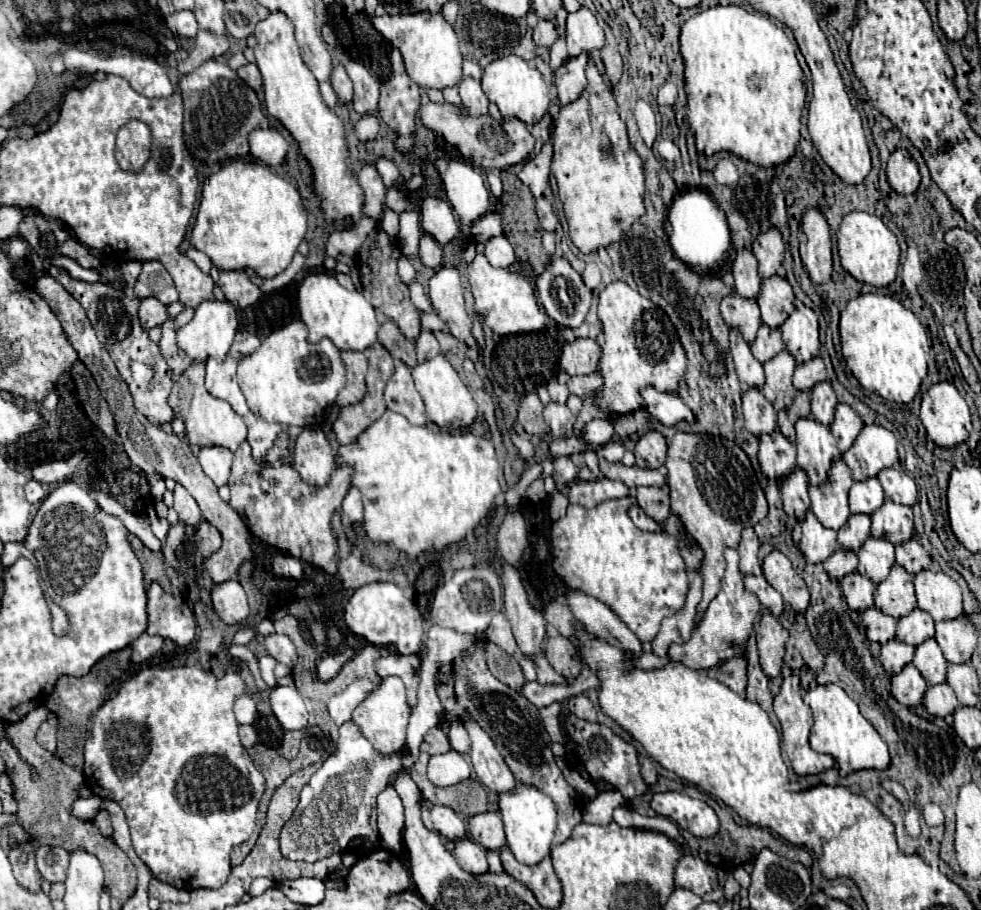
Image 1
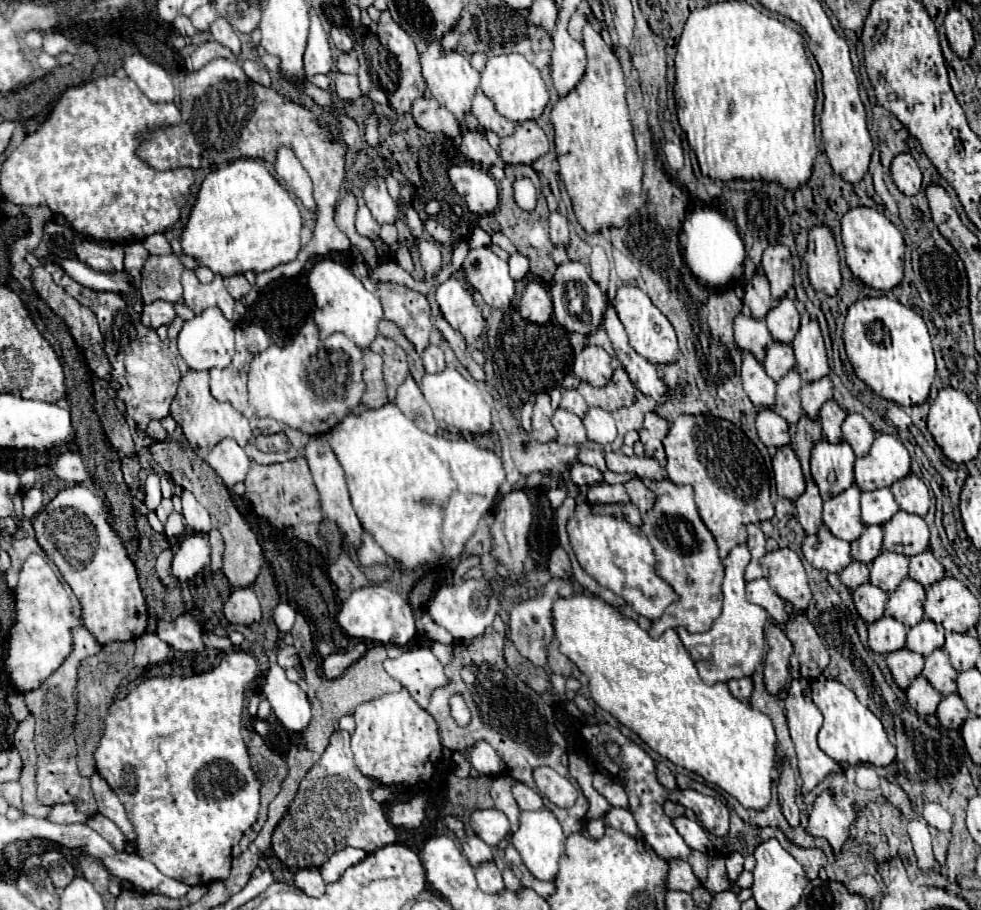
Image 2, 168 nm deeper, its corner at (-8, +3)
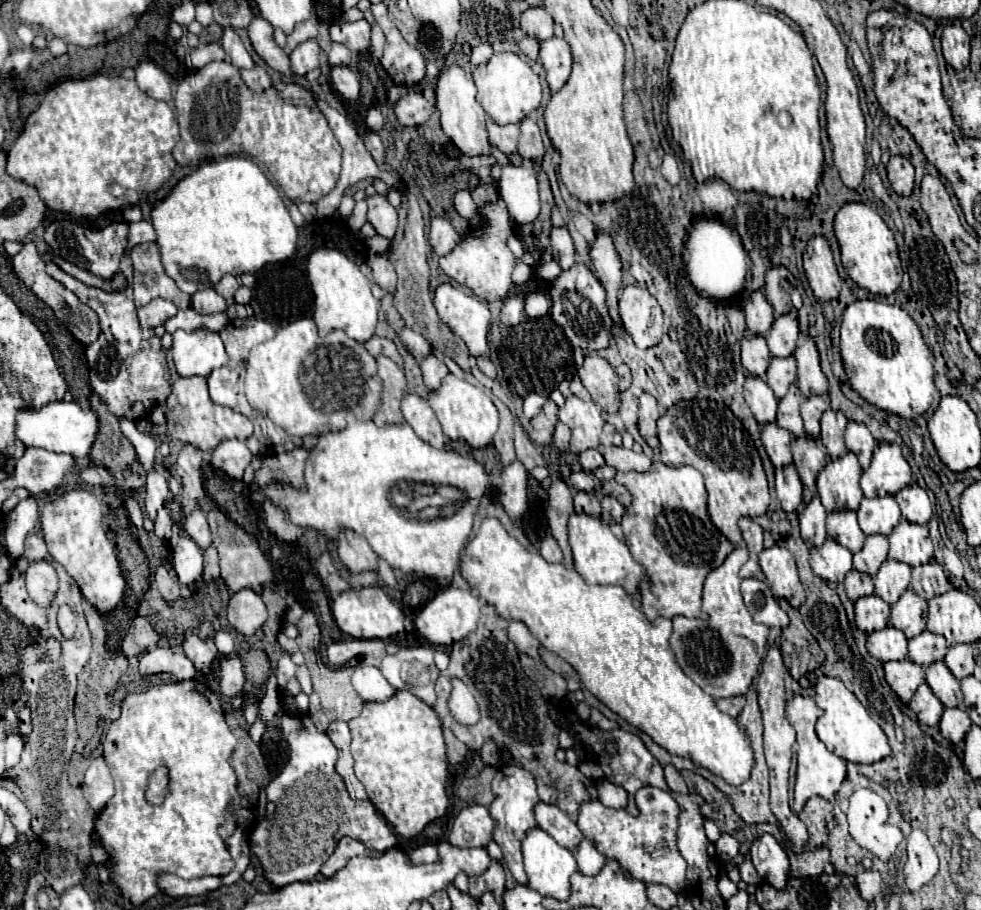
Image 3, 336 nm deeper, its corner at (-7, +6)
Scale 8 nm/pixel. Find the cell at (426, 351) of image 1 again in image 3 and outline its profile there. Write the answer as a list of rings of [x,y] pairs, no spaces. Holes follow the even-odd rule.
[[[430,354],[428,358],[424,358],[424,362],[420,362],[422,374],[424,374],[424,384],[428,390],[436,390],[442,382],[442,378],[448,374],[448,368],[442,360],[438,360],[434,354]]]

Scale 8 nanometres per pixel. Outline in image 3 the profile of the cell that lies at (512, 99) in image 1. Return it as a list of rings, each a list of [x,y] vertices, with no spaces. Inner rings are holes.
[[[514,52],[492,54],[486,64],[480,64],[474,70],[474,82],[478,86],[478,102],[482,104],[486,114],[498,124],[520,122],[530,112],[534,112],[542,100],[542,86],[538,74],[534,74],[532,68]]]

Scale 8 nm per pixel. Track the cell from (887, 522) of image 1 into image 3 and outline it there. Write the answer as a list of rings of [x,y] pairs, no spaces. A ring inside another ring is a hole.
[[[902,518],[900,526],[896,526],[892,534],[888,534],[888,540],[890,540],[890,552],[888,552],[890,560],[898,560],[908,566],[920,566],[932,560],[934,548],[926,526]]]

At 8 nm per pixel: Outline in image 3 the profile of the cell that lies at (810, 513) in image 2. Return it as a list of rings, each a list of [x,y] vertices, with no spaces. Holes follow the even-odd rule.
[[[816,496],[800,512],[800,532],[802,532],[802,538],[808,540],[812,546],[822,546],[822,542],[826,540],[824,520],[826,520],[826,510],[824,510],[820,498]]]

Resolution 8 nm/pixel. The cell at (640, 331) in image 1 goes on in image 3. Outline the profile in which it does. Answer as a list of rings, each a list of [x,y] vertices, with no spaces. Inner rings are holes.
[[[626,286],[620,292],[620,318],[638,348],[652,348],[662,340],[662,308],[646,288]]]

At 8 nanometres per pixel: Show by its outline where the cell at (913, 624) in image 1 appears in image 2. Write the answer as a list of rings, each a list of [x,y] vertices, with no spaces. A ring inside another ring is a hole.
[[[923,619],[919,625],[911,627],[907,633],[907,649],[915,651],[923,657],[931,655],[935,649],[941,649],[943,643],[945,643],[945,639],[943,639],[941,625],[933,623],[929,619]]]

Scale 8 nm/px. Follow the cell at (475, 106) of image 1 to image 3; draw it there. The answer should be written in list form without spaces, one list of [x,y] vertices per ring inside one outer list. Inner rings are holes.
[[[488,118],[486,128],[488,128],[490,142],[492,142],[500,152],[504,152],[506,156],[510,156],[510,154],[516,152],[516,142],[518,142],[518,134],[520,134],[518,124],[500,126],[500,124],[496,124],[492,118]]]

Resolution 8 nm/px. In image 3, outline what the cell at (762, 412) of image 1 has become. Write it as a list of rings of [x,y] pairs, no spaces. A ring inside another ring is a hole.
[[[768,422],[762,426],[762,444],[776,468],[782,468],[792,462],[790,440],[792,440],[792,434],[780,428],[776,422]]]

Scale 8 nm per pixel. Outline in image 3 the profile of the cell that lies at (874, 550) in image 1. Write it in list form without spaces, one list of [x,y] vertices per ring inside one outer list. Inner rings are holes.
[[[886,560],[874,576],[874,594],[884,602],[894,604],[910,586],[910,566],[896,560]]]

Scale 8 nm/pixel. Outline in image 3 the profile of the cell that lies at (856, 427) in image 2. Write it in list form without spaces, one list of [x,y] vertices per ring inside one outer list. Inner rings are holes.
[[[848,422],[844,436],[846,436],[846,448],[850,452],[854,452],[858,462],[860,462],[860,466],[866,468],[870,464],[872,450],[878,444],[874,440],[874,436],[870,434],[870,430],[864,424],[860,424],[860,422]]]

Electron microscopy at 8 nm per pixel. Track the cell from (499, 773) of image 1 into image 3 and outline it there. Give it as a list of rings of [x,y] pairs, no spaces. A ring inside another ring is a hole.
[[[538,802],[534,806],[534,816],[538,826],[566,848],[574,850],[574,846],[582,840],[582,832],[578,830],[578,826],[560,808],[552,804]]]

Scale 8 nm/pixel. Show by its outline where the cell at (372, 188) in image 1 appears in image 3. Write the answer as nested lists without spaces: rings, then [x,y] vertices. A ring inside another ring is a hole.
[[[358,190],[354,198],[368,202],[368,222],[378,230],[378,234],[392,238],[398,226],[398,214],[396,214],[396,208],[386,200],[386,196],[380,196],[380,194],[366,196],[364,190]]]

